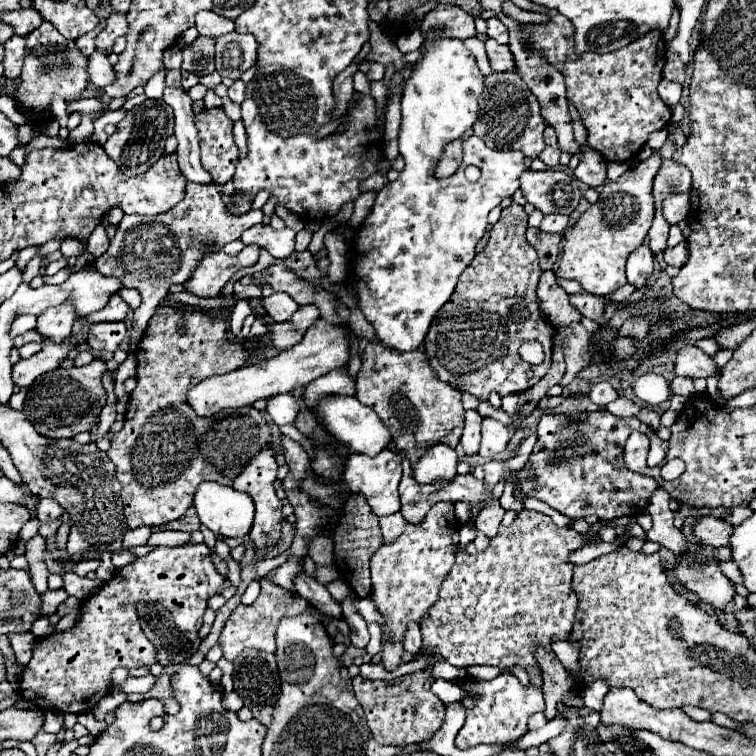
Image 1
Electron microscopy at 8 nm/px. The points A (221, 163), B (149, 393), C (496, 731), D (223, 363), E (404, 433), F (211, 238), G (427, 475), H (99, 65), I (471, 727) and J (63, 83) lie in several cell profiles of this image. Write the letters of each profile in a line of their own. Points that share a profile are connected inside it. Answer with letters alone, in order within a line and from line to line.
A
B D
C I
E
F
G
H
J

